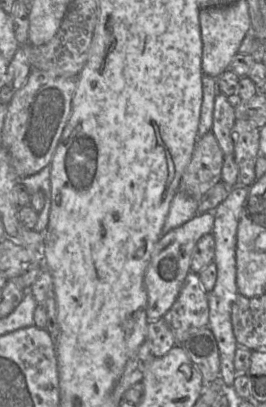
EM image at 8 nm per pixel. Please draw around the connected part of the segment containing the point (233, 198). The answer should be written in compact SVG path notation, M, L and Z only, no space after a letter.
M234 186L227 197L213 211L214 223L211 234L215 240L214 262L217 268L217 278L213 289L208 292L209 323L208 327L214 334L220 354L220 379L226 391L230 391L236 376L234 356L238 343L233 333L231 310L238 294L236 285L236 243L237 228L243 203L250 186Z

